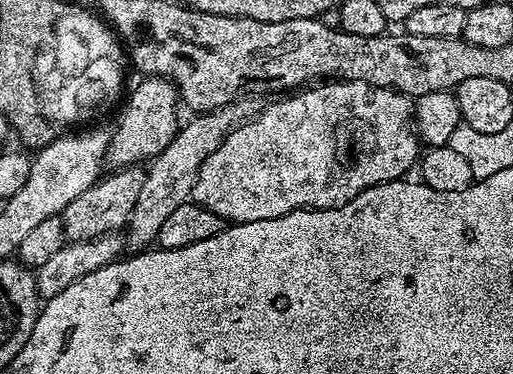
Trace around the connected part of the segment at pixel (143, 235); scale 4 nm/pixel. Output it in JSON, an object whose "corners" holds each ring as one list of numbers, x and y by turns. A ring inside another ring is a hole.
{"corners":[[245,95,234,103,224,105,215,111,204,111,193,116,191,123,183,122,175,133,174,139,154,159,149,160,145,168,143,185,136,200,135,208,130,213,129,222,124,228,124,243,131,252,137,253,147,250,160,233,160,225,175,210,180,209,194,193,196,177,200,173,200,165,228,137,228,133,247,119,255,119,264,109,264,103,257,95],[131,247,131,248,130,248]]}

